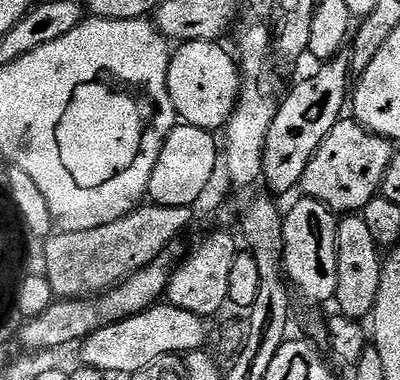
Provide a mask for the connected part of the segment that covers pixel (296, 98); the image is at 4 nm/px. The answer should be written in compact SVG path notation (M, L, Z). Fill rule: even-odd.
M338 55L317 68L320 69L313 76L298 81L289 92L287 89L281 99L280 109L274 114L274 122L270 122L270 134L266 134L264 147L262 177L263 183L268 183L269 193L299 189L302 174L306 174L306 166L310 166L310 158L314 158L326 134L330 134L330 130L334 130L334 126L345 115L350 100L349 57Z

